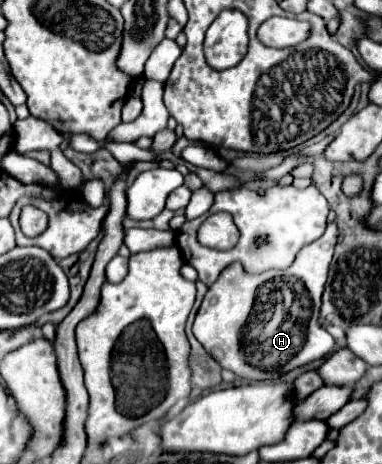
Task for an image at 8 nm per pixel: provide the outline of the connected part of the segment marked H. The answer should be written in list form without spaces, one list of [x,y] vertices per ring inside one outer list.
[[[335,222],[327,226],[325,234],[315,242],[307,244],[295,258],[295,262],[285,270],[267,270],[261,274],[249,274],[239,262],[229,264],[221,276],[209,286],[201,308],[193,322],[193,334],[203,344],[203,348],[217,360],[221,368],[231,370],[235,376],[263,382],[263,380],[277,380],[279,376],[309,364],[313,360],[321,360],[333,352],[335,340],[327,334],[317,318],[321,306],[321,294],[327,280],[329,262],[333,256],[333,248],[337,244],[337,226]]]

